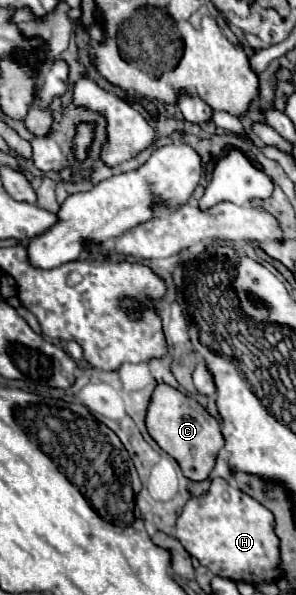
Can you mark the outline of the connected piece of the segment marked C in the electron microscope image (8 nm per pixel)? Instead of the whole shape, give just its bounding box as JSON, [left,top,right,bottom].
[145,383,225,481]

